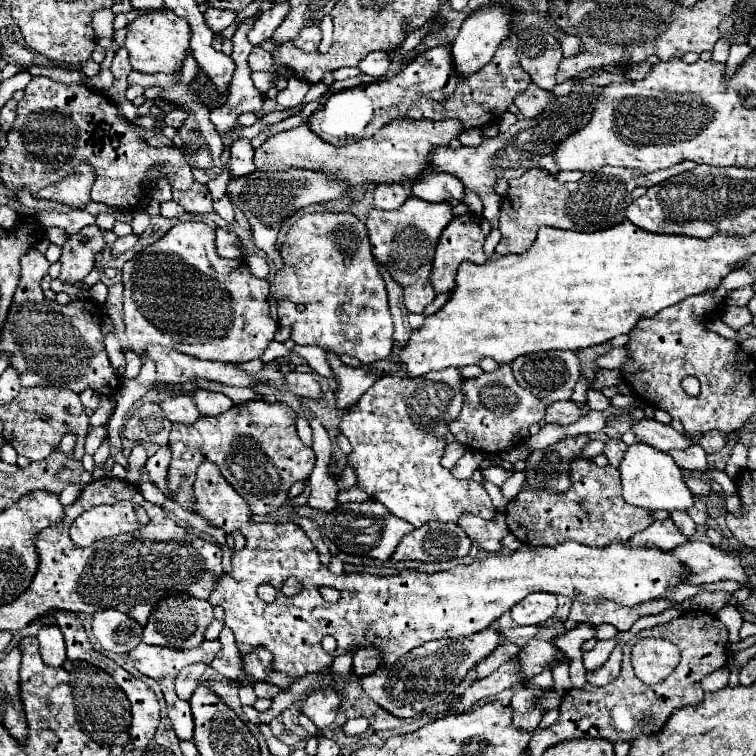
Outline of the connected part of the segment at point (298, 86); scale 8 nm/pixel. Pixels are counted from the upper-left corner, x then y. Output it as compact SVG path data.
M291 76L287 88L281 90L275 100L277 100L277 104L281 104L283 108L295 108L295 106L301 104L301 100L303 100L305 94L307 94L307 90L309 90L309 84L307 84L307 82L299 82L299 78Z

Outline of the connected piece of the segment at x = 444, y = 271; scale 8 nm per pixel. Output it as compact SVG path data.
M467 212L463 216L455 216L447 228L441 232L441 238L437 242L435 248L435 258L433 258L433 268L431 268L431 284L435 288L435 292L451 292L455 286L455 274L461 262L471 260L475 264L483 264L487 262L487 256L483 252L483 240L487 238L487 234L491 232L489 222L483 218L483 214L477 212Z

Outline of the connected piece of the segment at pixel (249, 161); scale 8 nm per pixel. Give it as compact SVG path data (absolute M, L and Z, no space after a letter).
M235 138L233 140L229 168L231 168L233 176L243 176L243 174L255 172L255 166L253 166L253 146L251 146L249 140L245 140L245 138Z

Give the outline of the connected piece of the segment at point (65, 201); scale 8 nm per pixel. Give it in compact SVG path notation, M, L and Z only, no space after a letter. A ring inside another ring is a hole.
M83 164L73 174L69 174L63 182L57 182L53 186L39 190L39 194L35 198L59 202L63 206L83 210L91 202L89 190L91 190L93 182L95 182L95 170L91 170L87 164Z

